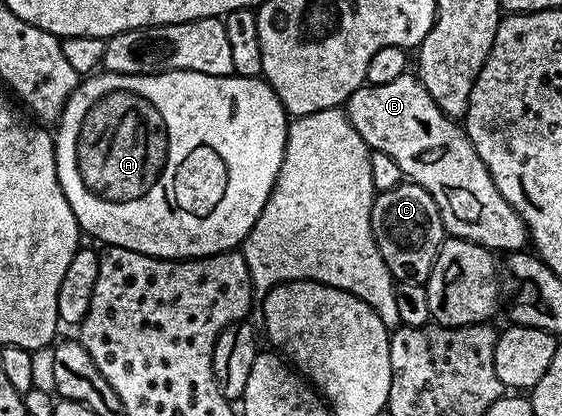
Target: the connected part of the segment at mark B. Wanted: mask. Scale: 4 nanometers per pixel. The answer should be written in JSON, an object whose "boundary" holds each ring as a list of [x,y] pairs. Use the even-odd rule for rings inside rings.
{"boundary":[[[406,72],[391,80],[391,84],[363,85],[351,92],[343,109],[355,132],[359,132],[359,136],[363,136],[363,140],[369,145],[370,151],[387,152],[387,156],[391,156],[391,160],[399,164],[402,175],[408,181],[431,192],[431,200],[435,200],[445,229],[452,237],[486,246],[494,252],[521,252],[526,249],[529,232],[525,229],[523,220],[513,211],[511,204],[503,200],[499,188],[495,188],[495,180],[491,180],[483,160],[479,160],[479,152],[475,152],[464,129],[454,119],[447,117],[431,100],[420,78]]]}

